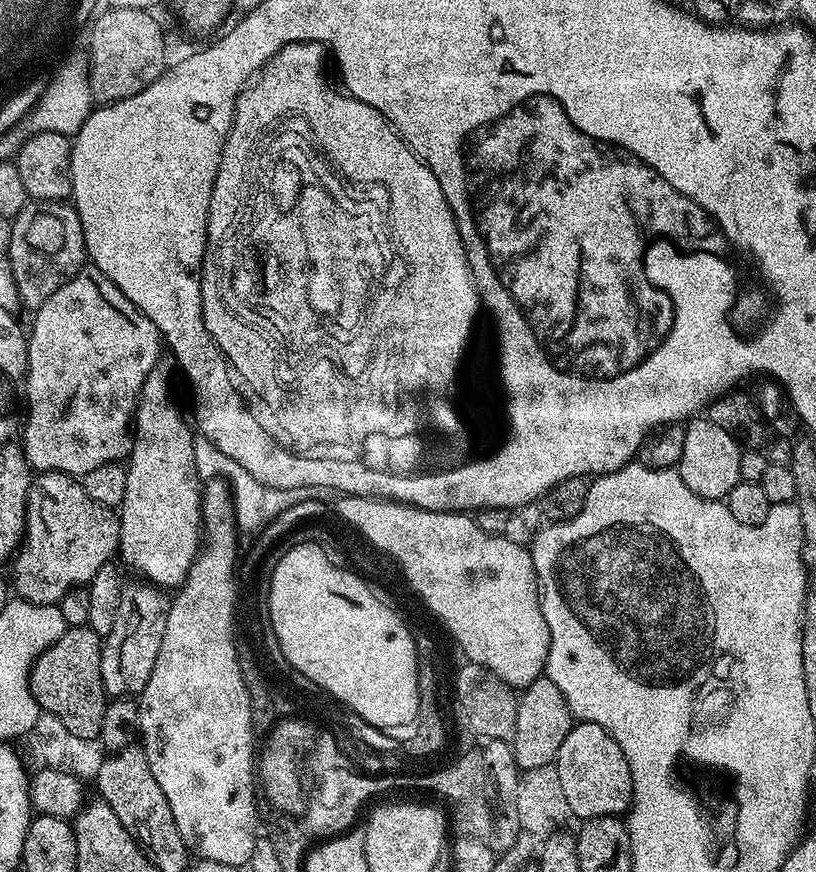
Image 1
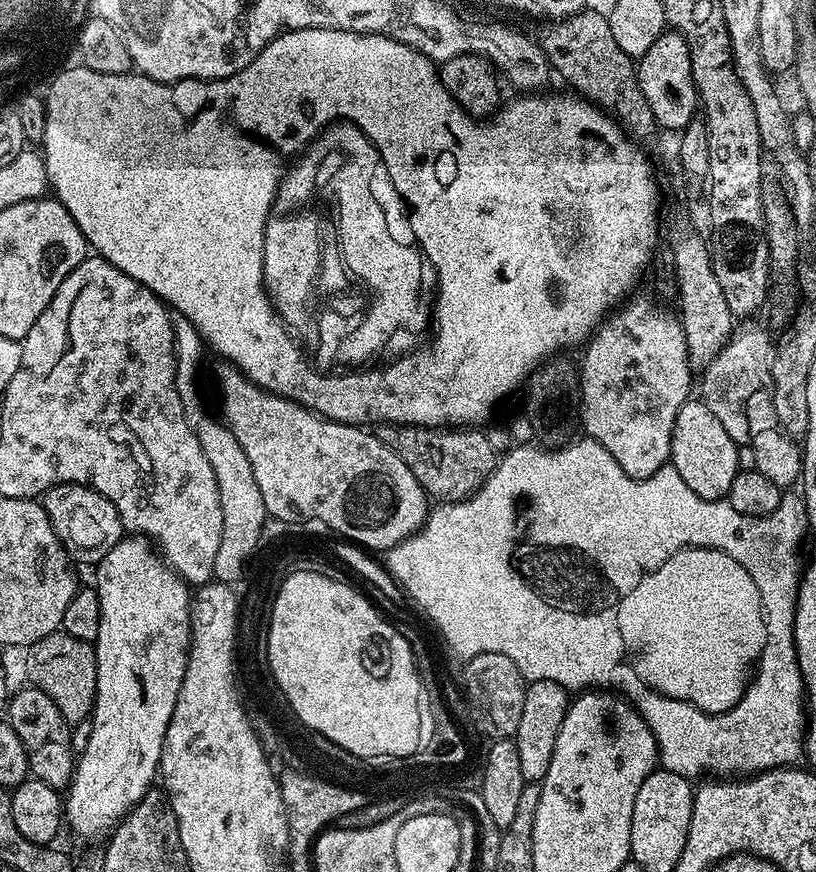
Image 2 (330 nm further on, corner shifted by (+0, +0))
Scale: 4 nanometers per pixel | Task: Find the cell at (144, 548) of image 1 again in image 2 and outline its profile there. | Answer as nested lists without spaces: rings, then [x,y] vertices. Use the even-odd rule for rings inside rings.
[[[135,534],[125,535],[116,543],[114,550],[110,550],[110,554],[106,554],[106,558],[102,558],[99,564],[95,565],[94,572],[96,572],[94,587],[100,603],[98,638],[94,641],[96,669],[98,670],[96,704],[92,708],[90,717],[92,728],[86,733],[85,740],[88,741],[85,742],[84,749],[79,749],[78,759],[75,761],[75,772],[72,775],[71,783],[66,788],[66,799],[62,804],[62,816],[66,821],[67,827],[69,824],[72,827],[73,834],[81,836],[84,840],[92,840],[95,836],[102,835],[101,837],[103,837],[105,834],[111,833],[112,829],[123,820],[124,815],[153,787],[152,779],[155,781],[160,771],[162,746],[166,738],[166,730],[170,726],[170,718],[174,714],[174,702],[178,702],[178,690],[182,690],[182,678],[186,674],[188,650],[192,642],[192,596],[190,595],[189,585],[185,584],[164,563],[159,551],[154,547],[151,540]]]

